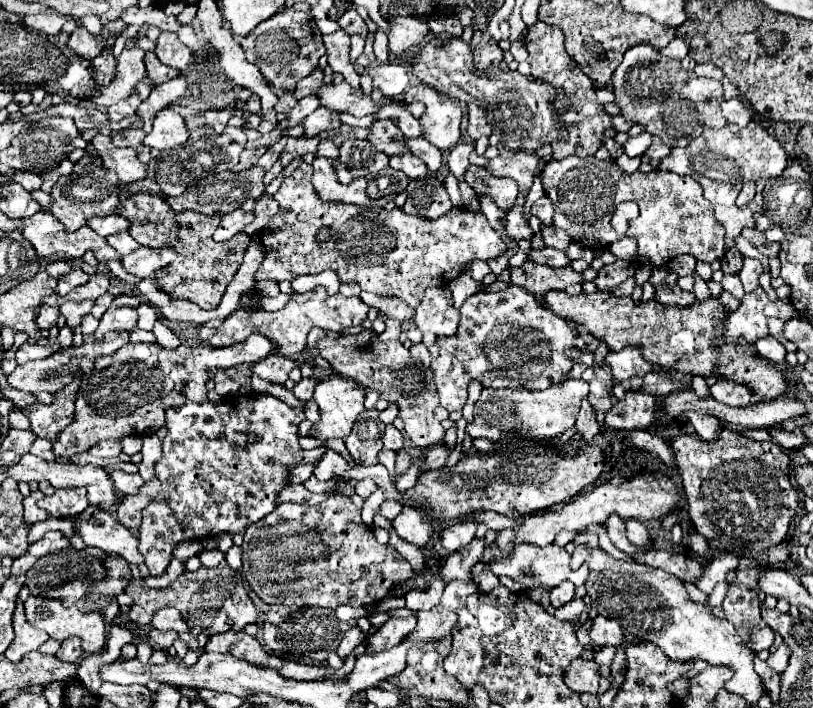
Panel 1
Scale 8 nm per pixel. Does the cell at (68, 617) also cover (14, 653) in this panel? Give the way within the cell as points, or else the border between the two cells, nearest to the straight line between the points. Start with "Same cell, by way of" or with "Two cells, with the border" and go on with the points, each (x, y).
Two cells, with the border (23, 604), (28, 624), (30, 624), (30, 626), (33, 626), (34, 628), (37, 628), (38, 630), (43, 630), (44, 632), (47, 632), (50, 638)

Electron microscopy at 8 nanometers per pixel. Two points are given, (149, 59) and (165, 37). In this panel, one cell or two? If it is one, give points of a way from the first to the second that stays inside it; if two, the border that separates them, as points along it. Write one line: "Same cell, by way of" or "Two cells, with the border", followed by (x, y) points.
Two cells, with the border (154, 52), (156, 53), (156, 56), (158, 56), (158, 58), (165, 65), (171, 66), (172, 68), (176, 68), (176, 70), (180, 70), (181, 73)

